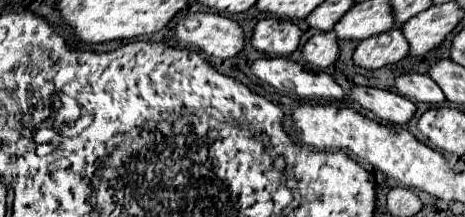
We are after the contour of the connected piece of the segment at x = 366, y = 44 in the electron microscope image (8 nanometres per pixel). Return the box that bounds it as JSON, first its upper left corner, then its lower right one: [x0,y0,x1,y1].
[353,29,407,69]

